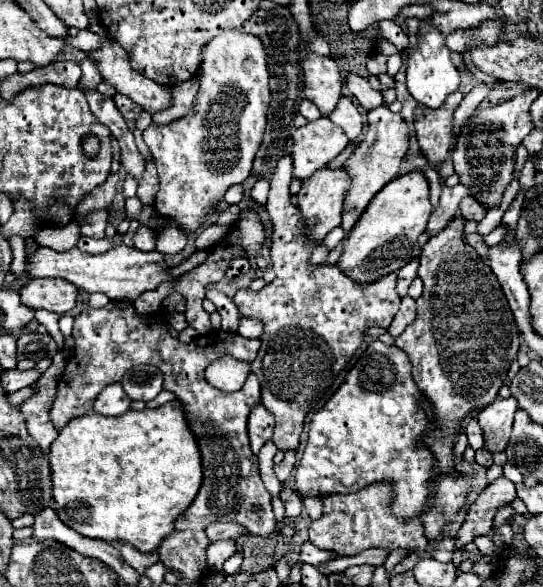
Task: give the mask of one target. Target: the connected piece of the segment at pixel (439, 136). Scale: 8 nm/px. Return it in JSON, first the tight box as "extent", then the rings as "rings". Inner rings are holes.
{"extent":[414,92,464,166],"rings":[[[454,92],[446,102],[436,108],[418,106],[414,112],[414,128],[418,134],[418,144],[422,154],[432,166],[440,166],[450,158],[450,138],[452,138],[452,116],[464,98],[462,92]]]}

